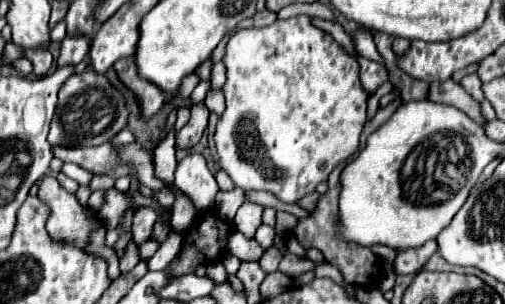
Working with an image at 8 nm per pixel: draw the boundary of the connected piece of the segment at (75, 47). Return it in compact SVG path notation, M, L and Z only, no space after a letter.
M67 34L61 42L61 54L59 54L57 64L59 66L67 66L67 64L77 66L89 54L89 48L91 48L91 38L79 38L79 36Z

